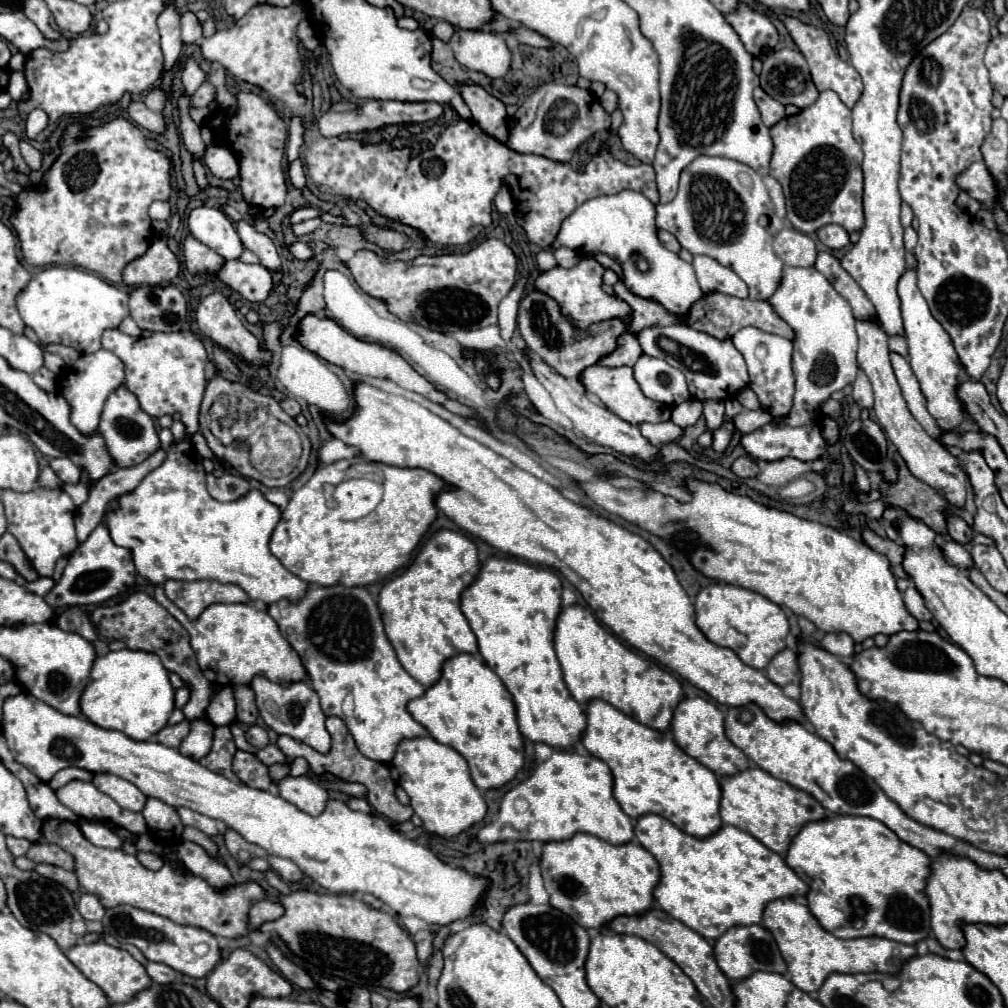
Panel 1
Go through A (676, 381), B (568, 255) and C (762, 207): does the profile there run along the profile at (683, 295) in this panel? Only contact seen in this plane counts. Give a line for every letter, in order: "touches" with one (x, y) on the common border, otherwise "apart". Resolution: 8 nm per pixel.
A: apart
B: touches (569, 248)
C: touches (655, 217)

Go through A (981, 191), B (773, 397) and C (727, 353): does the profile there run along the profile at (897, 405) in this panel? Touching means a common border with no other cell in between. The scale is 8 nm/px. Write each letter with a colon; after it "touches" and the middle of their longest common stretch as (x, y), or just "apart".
A: apart
B: apart
C: apart

